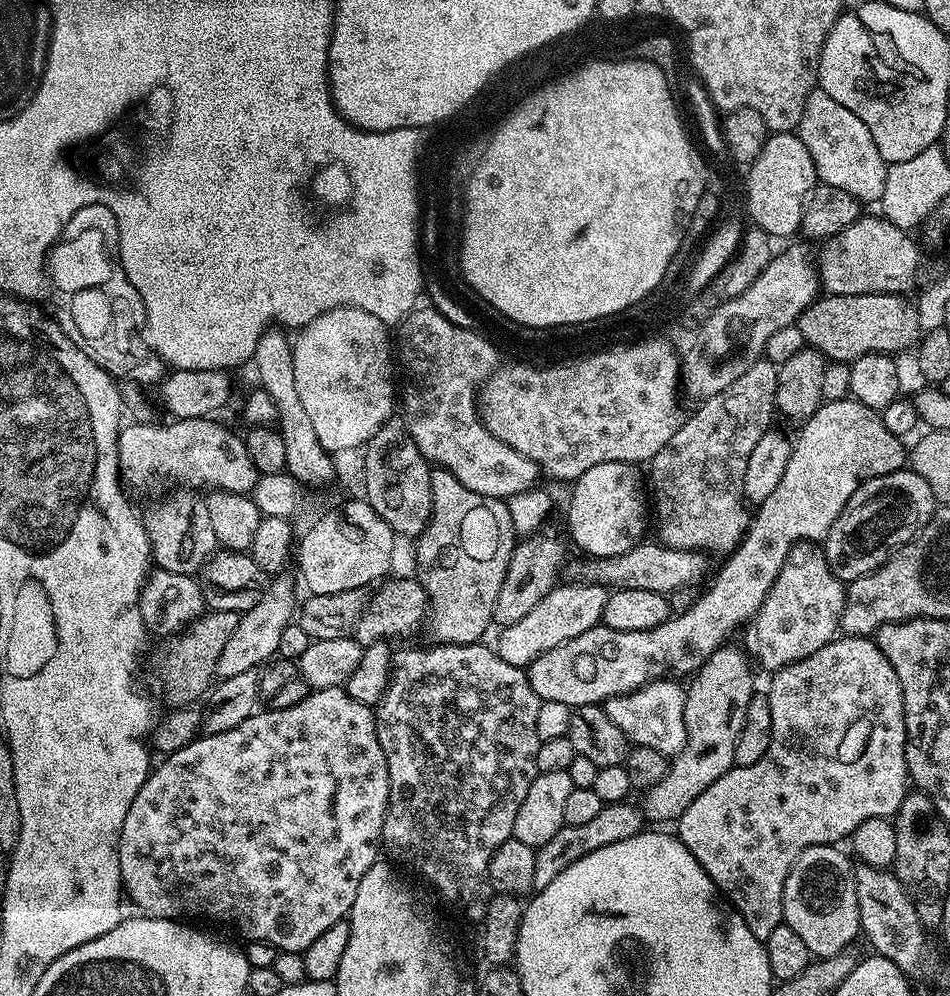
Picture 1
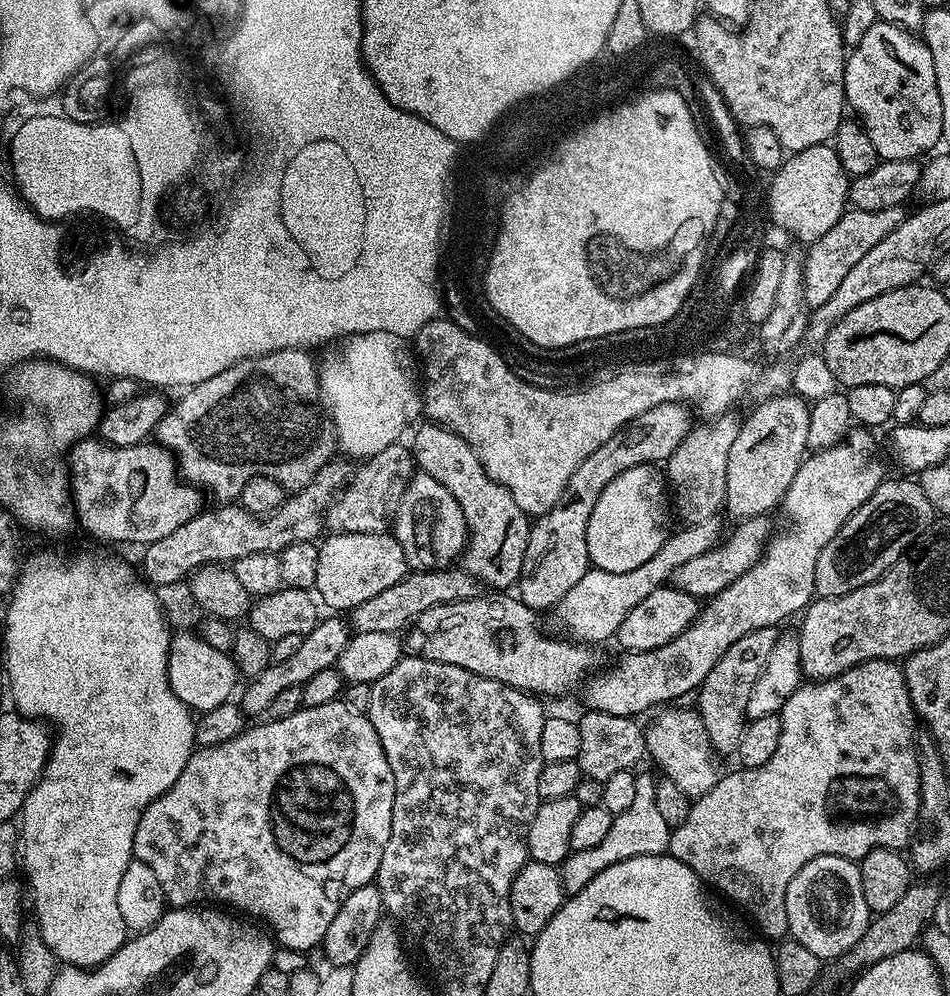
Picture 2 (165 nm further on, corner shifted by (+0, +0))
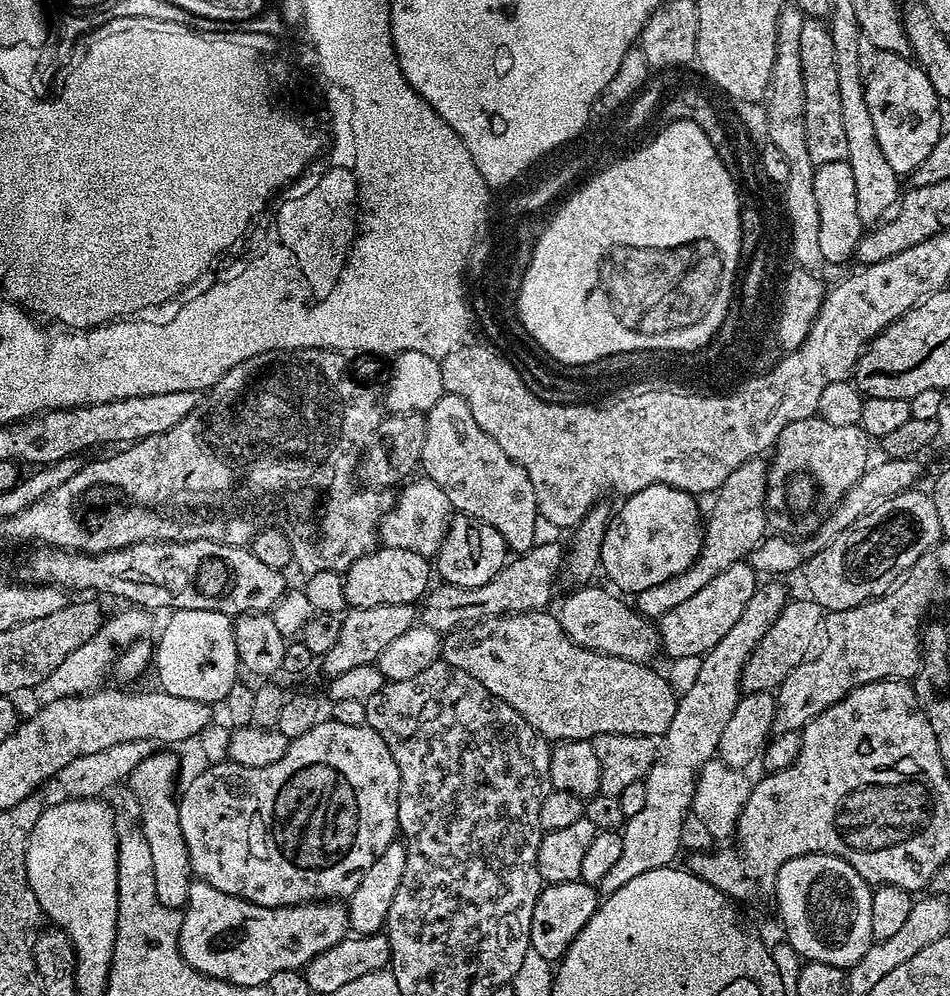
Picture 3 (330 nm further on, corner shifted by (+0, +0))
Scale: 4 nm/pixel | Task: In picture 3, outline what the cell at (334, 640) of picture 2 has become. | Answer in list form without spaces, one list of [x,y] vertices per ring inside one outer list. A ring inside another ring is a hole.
[[[387,604],[386,606],[362,606],[348,608],[340,620],[340,633],[334,646],[326,650],[322,657],[325,677],[331,678],[351,670],[354,666],[366,666],[376,663],[382,650],[394,642],[394,638],[406,634],[406,630],[414,627],[418,620],[418,612],[410,604]]]

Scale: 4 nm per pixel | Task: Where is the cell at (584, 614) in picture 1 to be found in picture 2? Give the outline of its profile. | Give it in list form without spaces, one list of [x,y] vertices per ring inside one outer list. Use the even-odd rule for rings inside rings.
[[[719,515],[706,516],[684,526],[688,528],[680,528],[677,532],[675,529],[664,539],[662,550],[658,550],[654,558],[650,558],[642,566],[637,566],[635,570],[626,570],[626,574],[610,574],[610,570],[589,567],[581,581],[574,586],[574,590],[570,590],[570,594],[566,594],[566,598],[562,598],[562,602],[554,609],[554,615],[560,619],[561,626],[568,631],[565,633],[584,642],[608,639],[611,641],[618,626],[622,626],[622,622],[625,621],[626,614],[630,614],[630,610],[634,610],[634,606],[638,606],[642,598],[647,598],[650,594],[654,594],[654,590],[665,587],[674,570],[682,562],[690,562],[690,558],[698,558],[698,554],[706,554],[721,543],[725,528],[720,519]]]

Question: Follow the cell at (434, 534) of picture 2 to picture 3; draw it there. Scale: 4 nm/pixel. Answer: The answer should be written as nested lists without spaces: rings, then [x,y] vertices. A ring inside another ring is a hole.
[[[456,514],[449,519],[448,528],[444,534],[444,543],[441,544],[434,557],[434,572],[445,584],[462,586],[463,588],[477,588],[490,582],[498,570],[502,570],[510,559],[508,544],[494,530],[494,526],[474,522],[467,514]]]

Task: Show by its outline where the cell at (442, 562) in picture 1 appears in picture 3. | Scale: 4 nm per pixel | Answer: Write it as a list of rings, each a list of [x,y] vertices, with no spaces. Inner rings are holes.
[[[445,392],[426,413],[419,467],[422,472],[424,468],[423,475],[433,480],[438,490],[442,490],[442,494],[446,494],[453,509],[471,516],[473,521],[494,526],[494,530],[502,534],[502,538],[513,553],[529,552],[537,543],[538,509],[534,498],[534,486],[526,470],[522,470],[522,466],[518,466],[518,462],[509,458],[506,450],[502,450],[502,446],[498,446],[498,442],[494,442],[494,438],[490,438],[490,434],[486,434],[486,430],[482,430],[478,422],[474,422],[474,414],[470,414],[466,398],[453,392]]]

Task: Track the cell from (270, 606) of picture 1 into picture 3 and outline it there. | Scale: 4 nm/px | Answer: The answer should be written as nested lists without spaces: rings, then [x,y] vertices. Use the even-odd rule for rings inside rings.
[[[214,610],[173,611],[160,632],[160,641],[154,644],[154,672],[160,679],[159,687],[174,698],[194,698],[194,702],[219,705],[238,680],[238,661],[234,646],[233,617]]]

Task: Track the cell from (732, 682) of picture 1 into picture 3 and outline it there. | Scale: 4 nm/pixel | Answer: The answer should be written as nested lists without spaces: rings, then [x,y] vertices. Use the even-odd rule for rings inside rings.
[[[810,598],[803,599],[789,599],[776,621],[770,626],[770,630],[766,630],[766,634],[754,646],[740,674],[741,685],[779,686],[782,678],[786,678],[786,674],[790,674],[790,670],[794,670],[794,666],[798,666],[809,655],[813,647],[812,639],[815,636],[817,639],[822,628],[822,609],[818,602]]]

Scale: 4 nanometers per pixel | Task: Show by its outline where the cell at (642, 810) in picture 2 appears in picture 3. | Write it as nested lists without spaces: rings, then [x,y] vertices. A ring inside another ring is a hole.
[[[776,578],[757,583],[738,622],[734,622],[734,627],[723,636],[718,646],[704,653],[692,685],[677,699],[674,718],[670,718],[670,726],[659,737],[656,757],[643,778],[646,804],[638,814],[627,817],[623,825],[622,856],[600,880],[598,892],[601,897],[614,894],[614,890],[622,890],[630,878],[638,878],[638,874],[646,874],[646,870],[669,867],[675,861],[672,859],[681,855],[682,818],[692,807],[692,794],[700,767],[717,755],[722,726],[730,722],[730,714],[734,714],[734,706],[740,701],[740,674],[744,663],[790,599],[790,593],[779,583],[781,581]]]

